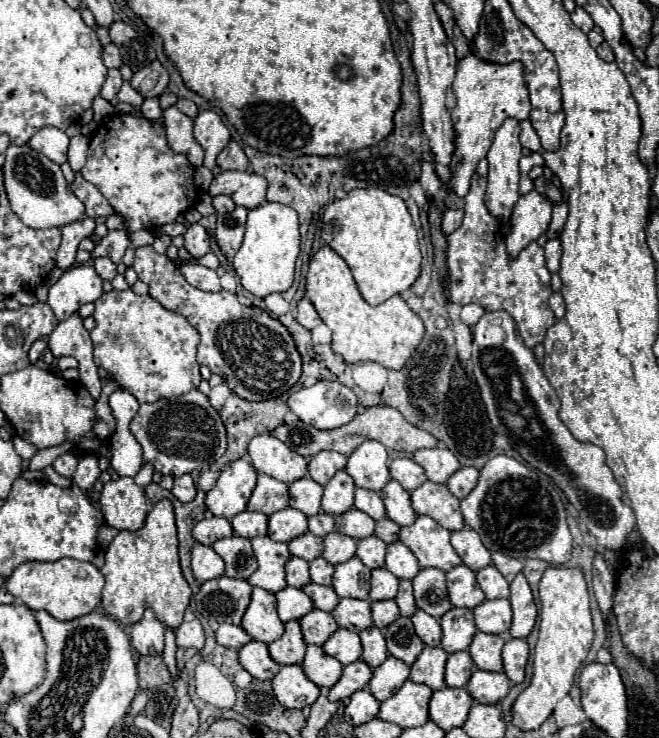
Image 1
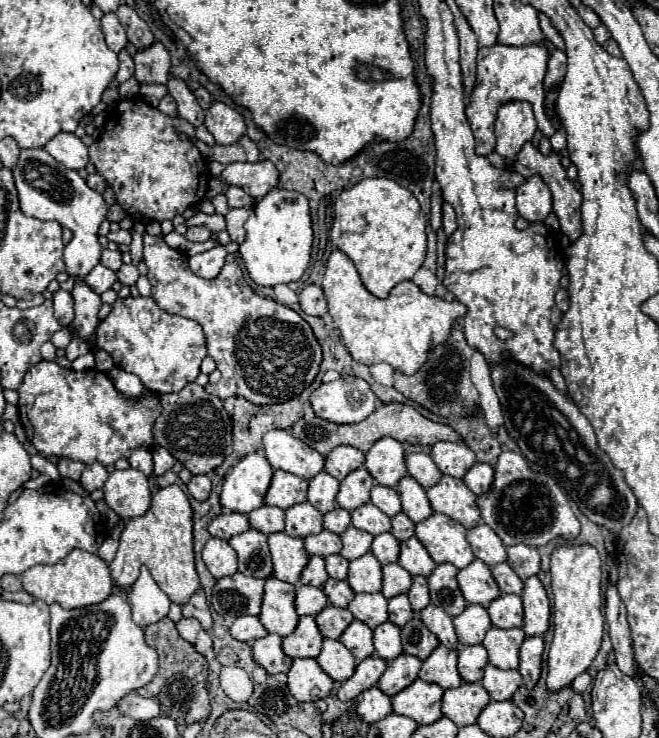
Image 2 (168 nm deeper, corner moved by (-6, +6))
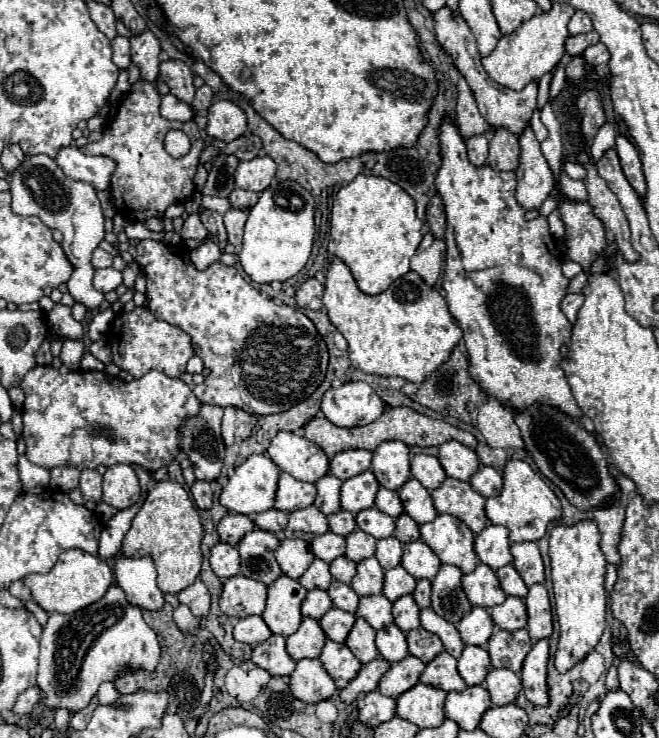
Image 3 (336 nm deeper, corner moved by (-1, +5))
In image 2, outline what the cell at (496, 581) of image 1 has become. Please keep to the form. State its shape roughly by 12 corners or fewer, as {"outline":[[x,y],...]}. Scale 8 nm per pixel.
{"outline":[[508,563],[492,567],[496,579],[502,593],[520,595],[524,583],[508,567]]}

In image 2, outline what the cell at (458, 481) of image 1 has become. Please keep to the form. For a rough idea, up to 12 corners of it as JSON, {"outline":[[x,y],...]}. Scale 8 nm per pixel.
{"outline":[[476,463],[462,481],[472,493],[482,495],[494,479],[488,463]]}

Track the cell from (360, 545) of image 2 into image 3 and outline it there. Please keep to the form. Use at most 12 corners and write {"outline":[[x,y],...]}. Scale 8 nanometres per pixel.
{"outline":[[357,528],[347,536],[353,562],[375,556],[377,540]]}

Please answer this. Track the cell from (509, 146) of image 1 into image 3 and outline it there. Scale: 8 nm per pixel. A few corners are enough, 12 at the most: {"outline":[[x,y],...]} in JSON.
{"outline":[[443,6],[435,36],[465,76],[481,116],[521,134],[537,82],[519,92],[489,78],[467,22]]}

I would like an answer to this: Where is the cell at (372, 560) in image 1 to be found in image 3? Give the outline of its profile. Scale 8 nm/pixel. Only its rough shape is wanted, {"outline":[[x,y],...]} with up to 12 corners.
{"outline":[[395,536],[377,540],[381,568],[399,566],[403,544]]}

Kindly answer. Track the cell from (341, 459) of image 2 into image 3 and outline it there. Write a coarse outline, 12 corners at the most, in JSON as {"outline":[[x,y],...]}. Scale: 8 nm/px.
{"outline":[[345,450],[331,458],[331,474],[347,480],[371,468],[373,452]]}

